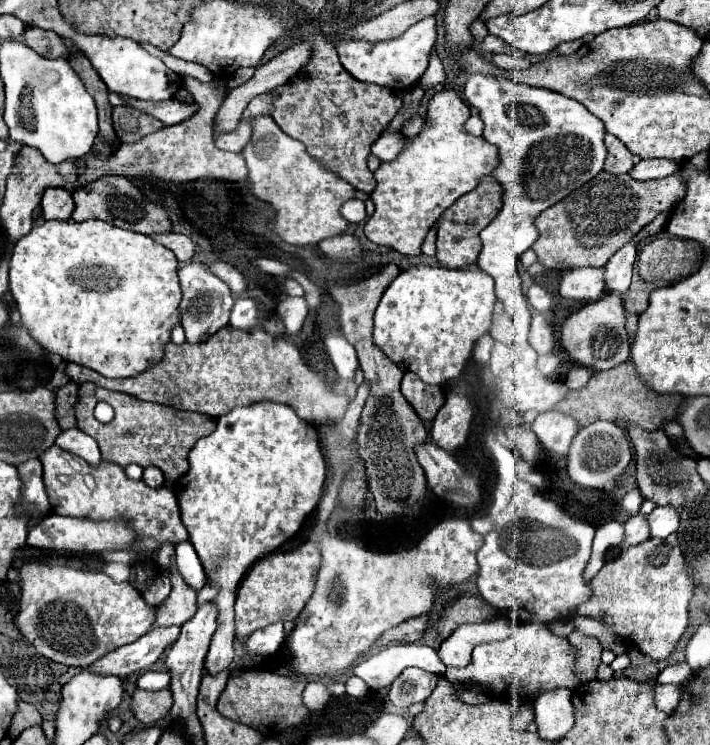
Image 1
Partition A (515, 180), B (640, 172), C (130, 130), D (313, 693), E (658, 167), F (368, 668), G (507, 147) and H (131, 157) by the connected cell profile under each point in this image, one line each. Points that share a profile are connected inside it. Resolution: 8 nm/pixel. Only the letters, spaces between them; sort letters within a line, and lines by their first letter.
A G
B E
C
D
F
H

